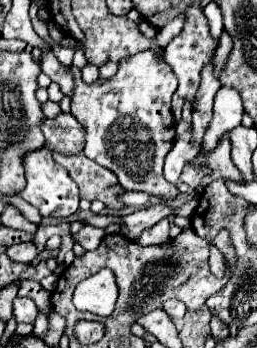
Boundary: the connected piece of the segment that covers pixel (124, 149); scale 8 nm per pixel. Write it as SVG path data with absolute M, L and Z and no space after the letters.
M143 52L121 60L113 78L95 84L85 84L79 68L73 66L71 72L75 76L71 112L87 132L85 156L109 168L125 190L147 192L163 200L175 198L179 190L163 178L163 160L175 144L171 96L177 90L177 78L169 64L153 52Z

